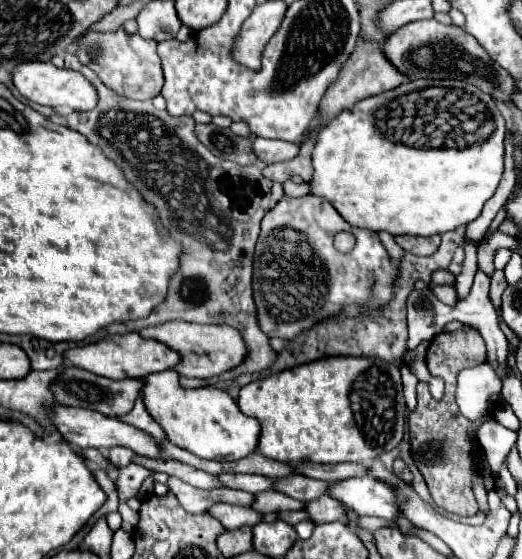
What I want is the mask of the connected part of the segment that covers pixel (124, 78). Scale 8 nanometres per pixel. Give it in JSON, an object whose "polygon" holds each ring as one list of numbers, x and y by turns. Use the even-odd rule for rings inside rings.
{"polygon":[[117,28,115,32,87,30,75,42,75,56,119,96,133,100,153,100,163,88,163,70,157,54,157,42,145,40,139,34,127,34,123,28]]}

